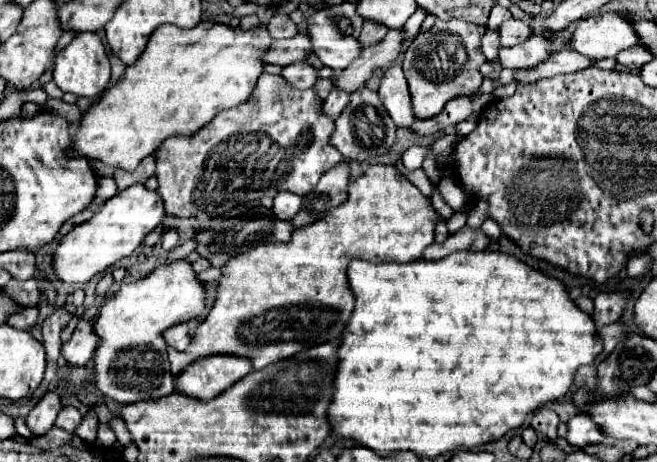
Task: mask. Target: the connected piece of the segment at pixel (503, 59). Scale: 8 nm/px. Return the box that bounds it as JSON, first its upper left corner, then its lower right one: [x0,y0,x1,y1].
[499,34,553,68]

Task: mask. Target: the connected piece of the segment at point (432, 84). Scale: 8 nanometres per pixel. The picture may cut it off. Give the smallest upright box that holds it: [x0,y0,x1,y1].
[403,20,485,118]

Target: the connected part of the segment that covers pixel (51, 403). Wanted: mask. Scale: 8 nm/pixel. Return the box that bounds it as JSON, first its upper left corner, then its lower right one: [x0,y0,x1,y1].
[27,392,61,436]

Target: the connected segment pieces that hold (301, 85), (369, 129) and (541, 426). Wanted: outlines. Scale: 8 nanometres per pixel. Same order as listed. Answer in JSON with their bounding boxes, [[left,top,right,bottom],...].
[[283,62,319,90],[331,86,397,160],[531,408,559,438]]

